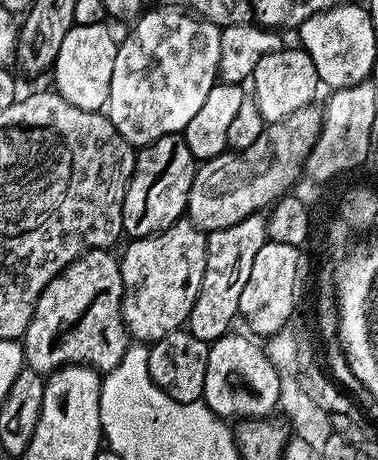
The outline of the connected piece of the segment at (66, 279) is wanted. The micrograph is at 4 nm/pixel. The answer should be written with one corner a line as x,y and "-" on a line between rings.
91,249
77,261
71,261
62,272
42,291
38,303
34,307
34,315
26,327
22,338
24,346
24,363
35,373
47,375
64,365
89,365
101,374
118,367
122,355
126,355
130,338
128,329
122,319
122,275
120,262
111,257
108,249

